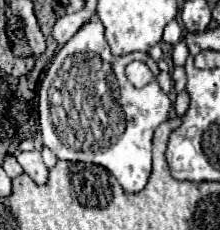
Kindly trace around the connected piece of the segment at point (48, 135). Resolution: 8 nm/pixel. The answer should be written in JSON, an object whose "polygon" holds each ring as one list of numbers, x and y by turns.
{"polygon":[[99,19,81,27,73,39,53,57,41,87,39,87,39,127,43,135,43,145,49,147,57,159,63,161,83,161,105,167,127,193,139,193,151,175,151,147,155,129,167,121,171,111,171,99,159,89,157,83,149,83,137,89,125,77,125,67,131,61,143,61,153,75,159,73,157,63,147,53,131,53,125,57,113,57,109,43,103,35,103,25]]}

